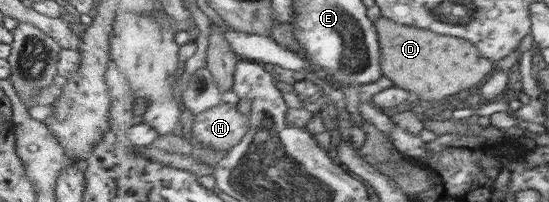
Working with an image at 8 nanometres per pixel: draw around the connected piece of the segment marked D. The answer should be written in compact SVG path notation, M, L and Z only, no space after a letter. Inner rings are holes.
M383 16L374 22L381 44L382 64L385 62L385 76L389 76L395 86L415 92L423 100L443 100L479 85L481 81L496 71L496 62L484 58L473 46L463 38L441 36L431 30L421 30L413 26L401 26ZM473 46L473 48L471 48Z

